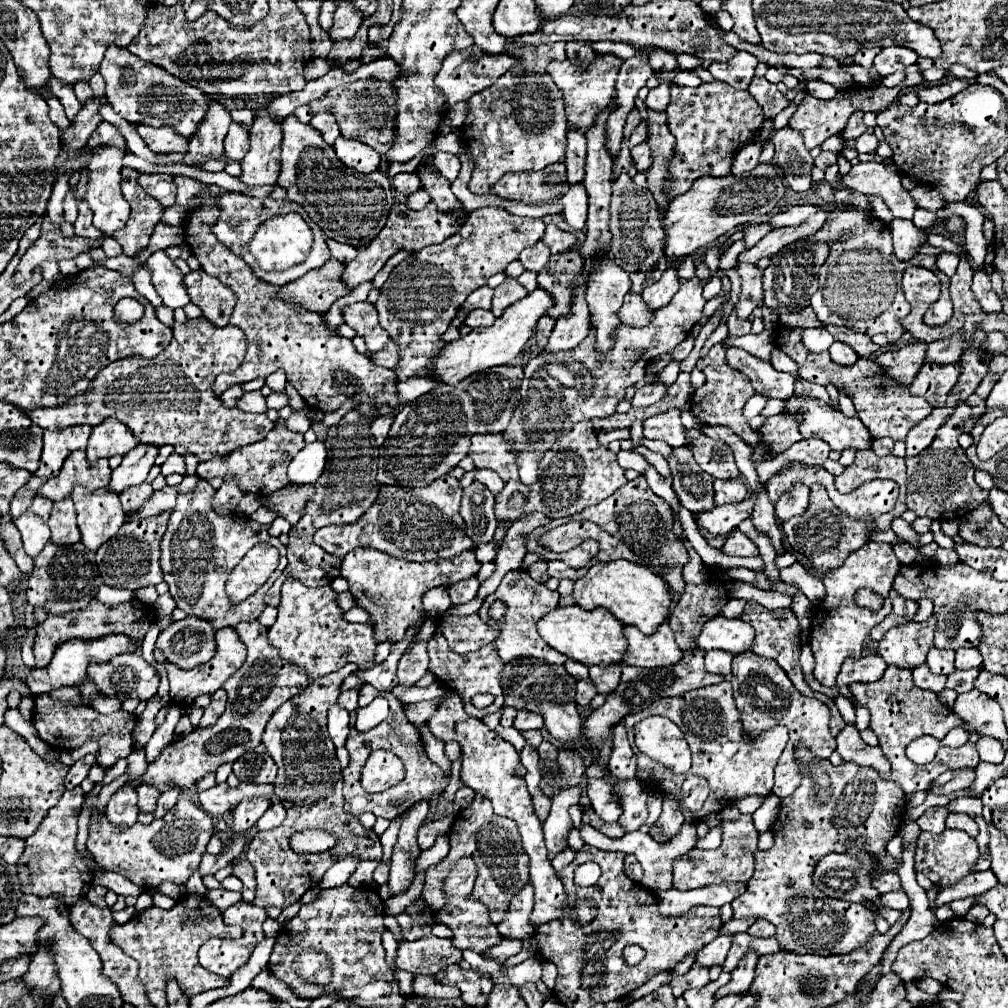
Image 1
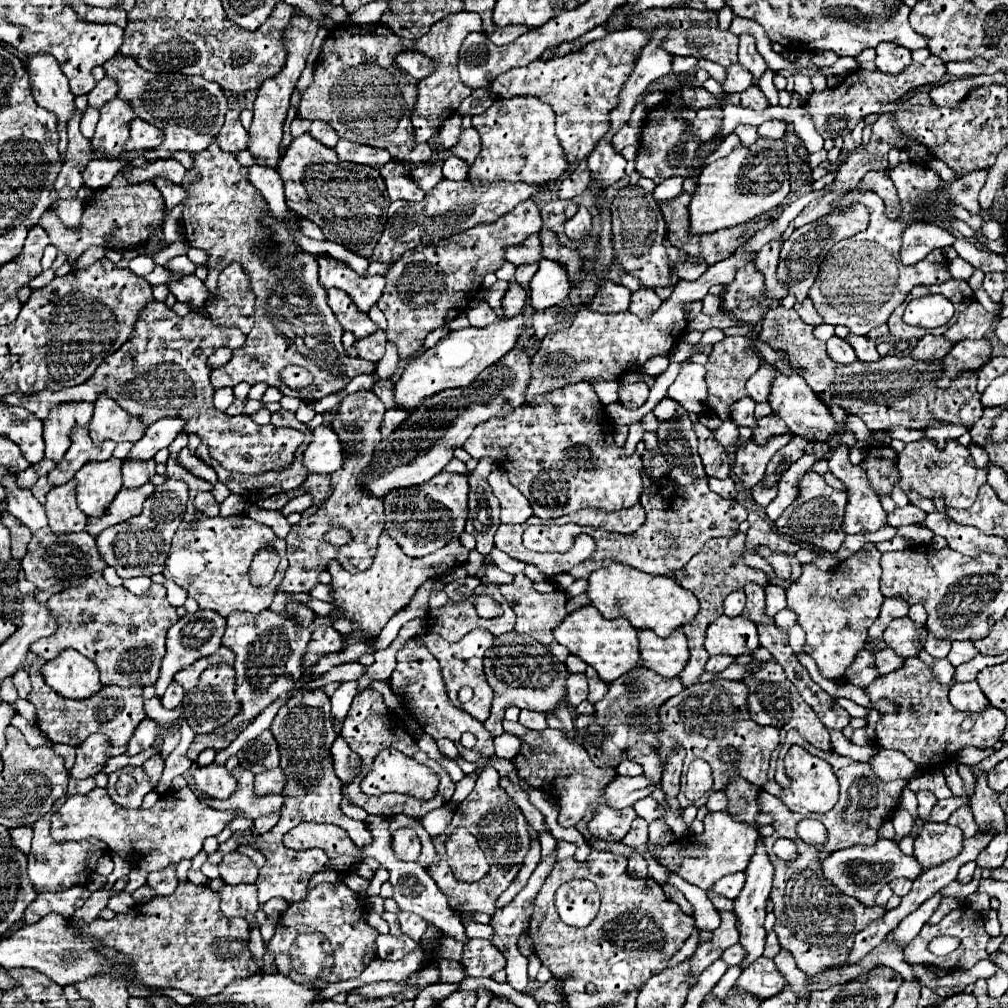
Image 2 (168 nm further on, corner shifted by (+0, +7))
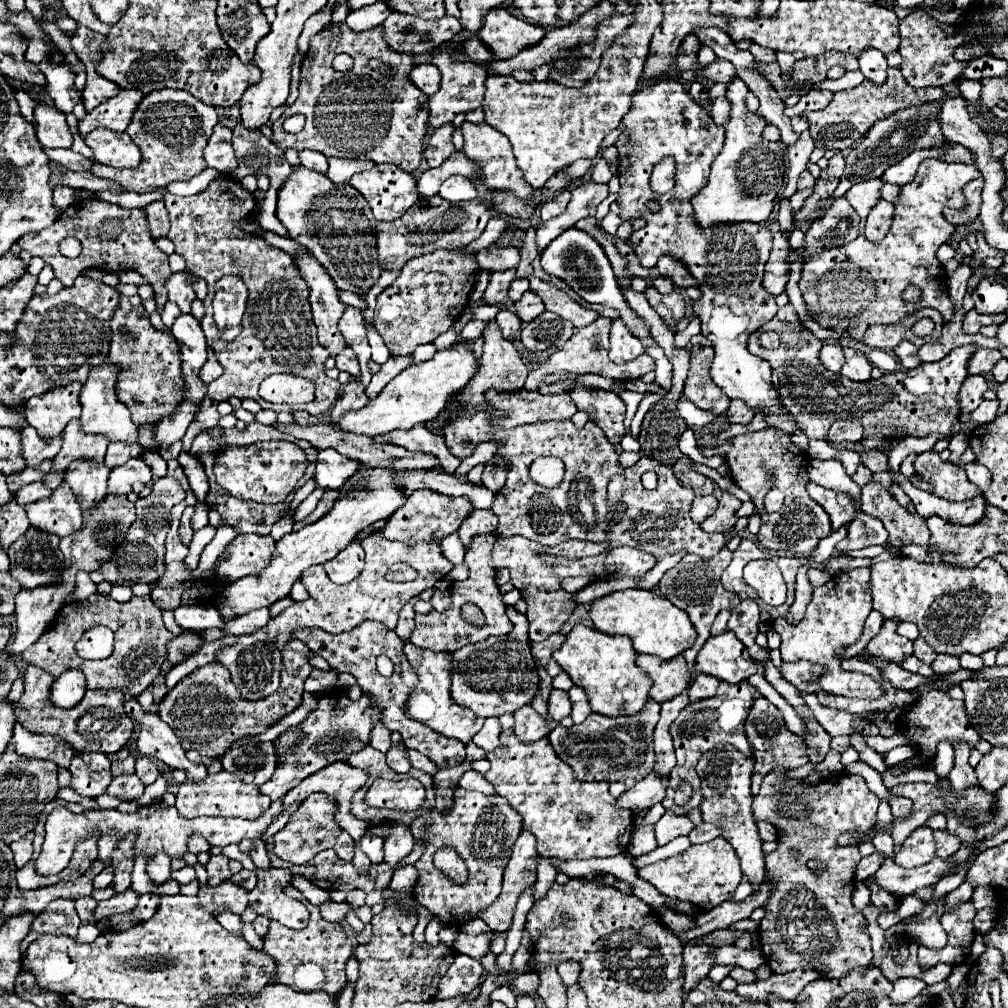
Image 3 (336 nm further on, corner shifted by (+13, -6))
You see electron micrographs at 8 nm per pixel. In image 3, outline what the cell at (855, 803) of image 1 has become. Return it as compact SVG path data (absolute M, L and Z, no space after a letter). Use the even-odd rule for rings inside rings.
M778 768L772 774L766 774L760 786L758 796L754 798L754 818L756 822L770 822L776 826L778 830L778 848L770 854L766 854L766 878L768 878L768 886L770 886L770 898L764 904L766 916L760 924L760 950L766 958L766 964L772 968L772 972L784 974L784 972L792 972L796 968L802 970L820 970L820 974L824 974L824 978L840 978L844 974L848 974L850 970L854 970L856 966L868 966L872 960L872 948L870 948L870 936L864 928L866 918L862 912L854 910L852 906L852 890L854 890L854 870L860 862L860 850L858 846L836 846L836 838L844 832L856 834L856 830L860 830L860 834L864 830L872 830L876 824L876 810L878 810L878 796L874 792L868 790L866 782L862 776L848 776L848 774L840 774L840 776L832 776L826 780L820 780L818 784L808 784L804 778L788 779L786 768ZM778 774L782 774L782 790L789 791L789 802L796 800L804 800L808 804L810 818L806 822L800 820L784 820L779 816L778 812L784 808L788 801L785 801L782 807L777 807L778 792L781 785L778 783ZM790 848L798 848L800 850L800 858L792 860L790 858ZM808 858L816 858L822 864L822 872L812 872L808 870L806 862Z

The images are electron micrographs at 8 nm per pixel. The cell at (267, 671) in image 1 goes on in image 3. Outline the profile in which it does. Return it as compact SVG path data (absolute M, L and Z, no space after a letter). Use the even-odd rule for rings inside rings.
M374 532L370 538L362 542L366 550L366 568L354 582L348 586L336 586L326 576L324 568L312 566L302 572L300 582L306 586L310 598L306 602L296 602L276 618L270 618L270 622L252 632L236 636L236 644L224 646L216 652L216 658L224 668L228 668L232 682L240 690L242 696L270 696L280 686L280 666L282 666L282 648L286 642L292 640L292 632L300 628L321 628L332 634L347 632L356 628L358 624L366 620L382 622L388 630L396 628L398 614L402 606L416 594L420 594L426 588L434 588L438 580L444 580L448 572L452 570L452 562L448 562L440 554L438 544L426 544L418 542L414 546L404 546L402 542L390 542L382 536L382 532ZM394 562L408 562L418 570L418 578L412 582L390 582L386 578L386 570Z

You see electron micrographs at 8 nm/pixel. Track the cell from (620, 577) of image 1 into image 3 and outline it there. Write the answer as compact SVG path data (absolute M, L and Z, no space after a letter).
M620 590L608 596L596 598L590 604L590 618L594 628L604 634L624 634L632 638L634 650L644 654L660 656L662 660L670 660L690 648L696 640L696 630L688 618L688 614L676 608L668 598L658 596L654 590Z

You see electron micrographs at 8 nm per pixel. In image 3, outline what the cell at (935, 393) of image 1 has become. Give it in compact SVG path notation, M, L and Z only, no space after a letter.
M978 348L976 354L972 354L972 358L968 360L968 374L986 374L1000 358L1002 358L1000 350Z

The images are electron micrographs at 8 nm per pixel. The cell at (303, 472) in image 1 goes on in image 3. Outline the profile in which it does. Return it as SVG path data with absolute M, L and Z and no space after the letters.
M318 450L314 480L320 488L338 490L358 468L360 464L356 460L350 460L336 450Z

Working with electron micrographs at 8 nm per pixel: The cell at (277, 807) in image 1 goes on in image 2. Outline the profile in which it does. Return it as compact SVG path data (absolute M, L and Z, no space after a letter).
M237 765L231 775L237 779L237 791L221 801L221 799L211 799L211 797L199 797L201 803L205 803L207 807L213 807L213 809L233 809L233 811L241 811L245 813L245 817L249 819L257 819L261 815L269 815L269 813L275 813L277 809L281 809L283 805L283 797L281 795L255 795L253 793L253 779L255 775L253 773L241 773L243 771L241 765Z

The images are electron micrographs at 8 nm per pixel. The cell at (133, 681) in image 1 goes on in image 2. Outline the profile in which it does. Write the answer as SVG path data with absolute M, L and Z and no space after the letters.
M93 573L79 587L57 593L57 595L49 597L47 603L49 603L51 613L57 617L59 629L51 637L39 639L31 645L31 651L35 655L39 655L43 659L55 659L61 651L75 649L97 663L103 685L121 685L121 687L155 685L155 681L159 677L159 665L161 665L161 659L165 655L167 629L179 619L175 613L175 607L165 597L163 585L153 583L143 595L133 595L125 587L107 585L107 581L103 579L101 573Z

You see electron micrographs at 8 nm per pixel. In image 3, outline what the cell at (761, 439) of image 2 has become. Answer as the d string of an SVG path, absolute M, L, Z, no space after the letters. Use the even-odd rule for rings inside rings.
M764 428L760 432L748 432L742 436L732 438L732 450L726 454L726 462L730 464L730 472L734 482L752 496L758 514L762 518L762 528L758 532L758 542L768 550L784 550L796 556L810 556L818 542L832 532L832 522L822 506L818 506L804 488L804 474L796 474L792 470L808 470L810 458L808 454L800 452L788 434ZM776 486L784 492L784 504L778 512L770 514L764 510L764 496L766 492Z

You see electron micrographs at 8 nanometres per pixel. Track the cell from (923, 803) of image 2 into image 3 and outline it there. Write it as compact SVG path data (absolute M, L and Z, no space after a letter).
M892 796L890 798L890 806L892 806L892 814L896 820L900 818L908 818L908 814L912 814L912 802L908 798L902 798L902 796Z

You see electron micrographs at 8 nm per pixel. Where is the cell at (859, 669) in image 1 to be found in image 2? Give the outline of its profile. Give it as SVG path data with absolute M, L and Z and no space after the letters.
M883 649L883 651L879 651L877 655L877 669L881 671L881 675L885 675L885 673L893 673L893 671L897 671L897 669L901 669L903 667L903 663L905 663L905 659L903 657L899 657L893 649Z

